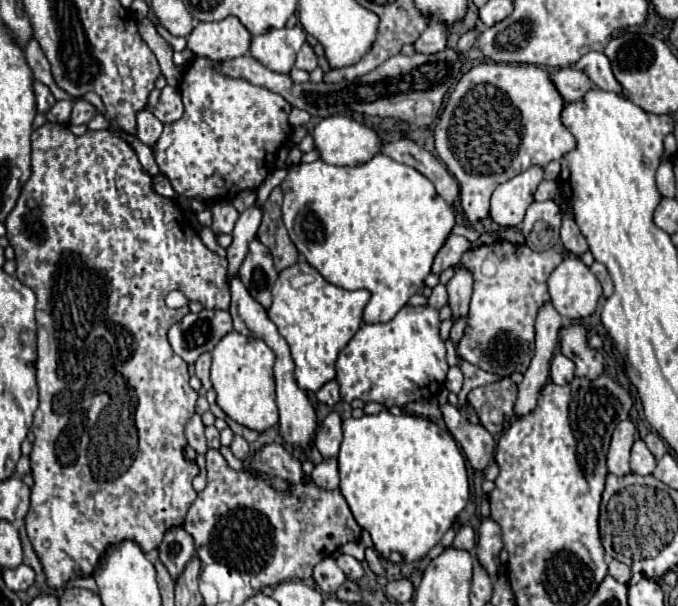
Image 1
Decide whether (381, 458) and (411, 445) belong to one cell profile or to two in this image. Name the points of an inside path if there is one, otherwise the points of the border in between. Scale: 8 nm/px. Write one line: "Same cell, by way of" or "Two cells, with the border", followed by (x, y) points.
Same cell, by way of (391, 443)

